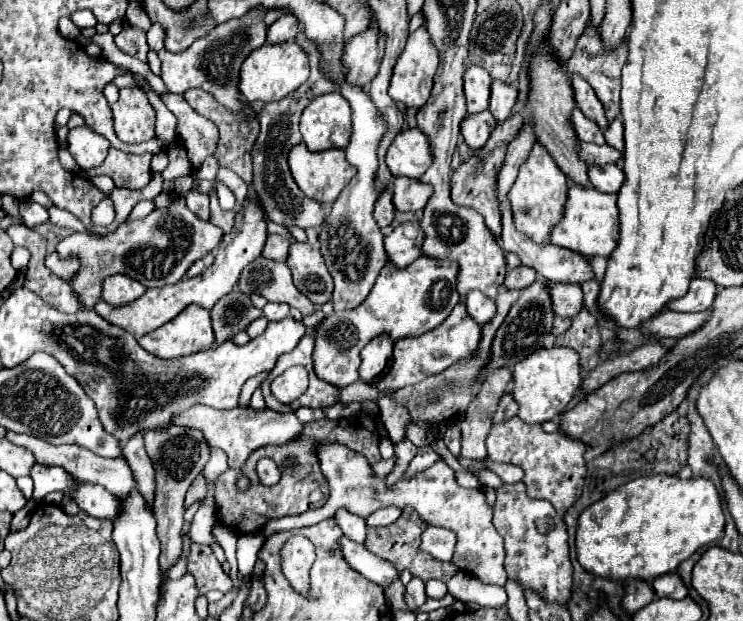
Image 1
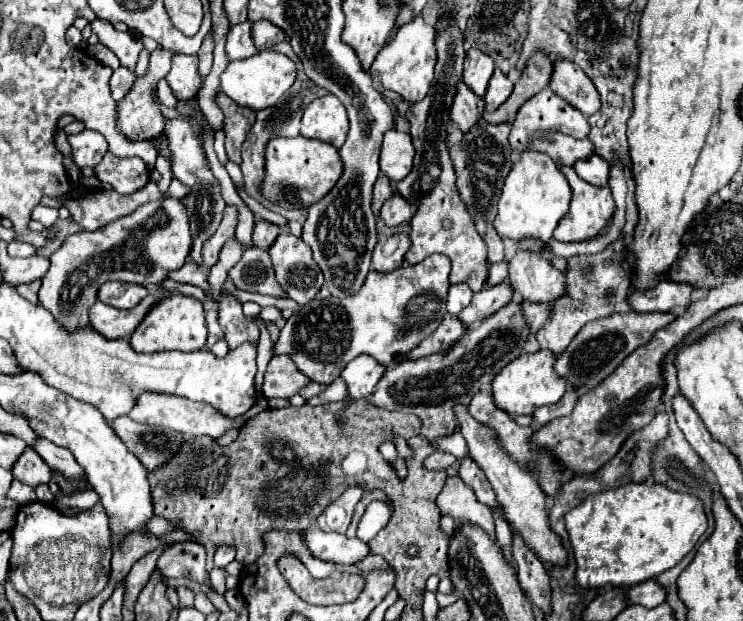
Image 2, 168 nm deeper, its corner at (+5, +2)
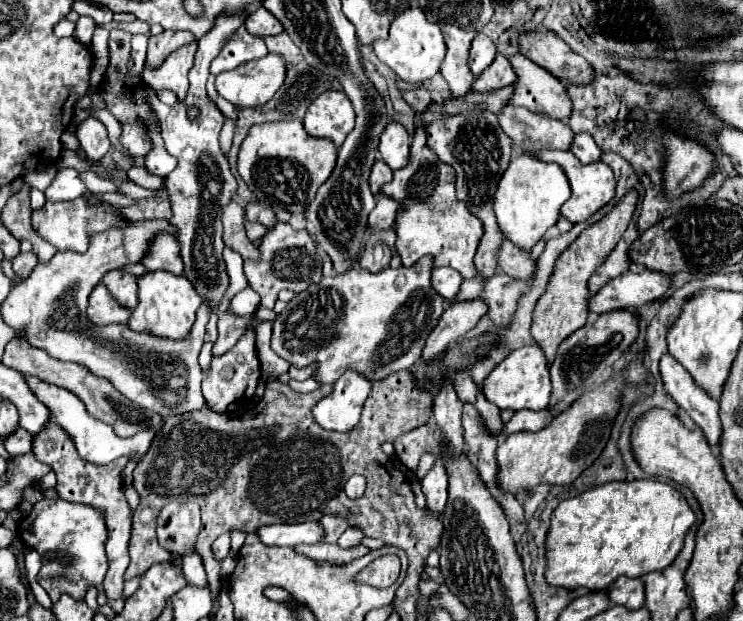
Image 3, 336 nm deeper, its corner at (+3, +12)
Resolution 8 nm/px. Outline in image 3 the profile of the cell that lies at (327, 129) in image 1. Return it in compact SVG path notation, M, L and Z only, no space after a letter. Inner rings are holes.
M329 90L317 96L305 112L305 130L315 138L329 138L341 146L355 126L355 110L345 92Z

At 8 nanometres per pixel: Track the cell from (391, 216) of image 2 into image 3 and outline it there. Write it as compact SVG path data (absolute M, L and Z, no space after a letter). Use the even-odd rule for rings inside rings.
M381 196L375 204L375 208L369 212L369 220L367 226L369 230L387 230L393 226L393 216L397 212L397 204L393 204L393 200L385 200L385 196Z

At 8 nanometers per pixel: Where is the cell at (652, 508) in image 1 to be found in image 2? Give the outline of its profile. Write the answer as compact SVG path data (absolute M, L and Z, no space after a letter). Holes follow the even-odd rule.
M631 482L613 490L587 496L579 506L565 514L565 526L569 532L571 548L575 552L575 578L579 586L603 588L607 584L613 584L621 588L631 588L677 566L707 530L707 516L703 510L703 502L693 494L675 492L663 484Z

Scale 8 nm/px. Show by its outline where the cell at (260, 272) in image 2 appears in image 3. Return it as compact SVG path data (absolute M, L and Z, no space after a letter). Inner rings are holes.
M231 200L227 206L221 210L221 222L223 222L223 242L227 246L233 246L243 258L257 258L257 246L249 242L245 228L243 228L243 216L245 210L241 208L239 202Z

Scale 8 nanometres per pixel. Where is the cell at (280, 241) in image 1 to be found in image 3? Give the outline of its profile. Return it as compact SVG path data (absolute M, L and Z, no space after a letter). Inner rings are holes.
M247 202L245 204L245 218L251 220L251 222L261 222L265 226L273 226L275 224L275 212L269 204L263 204L263 202Z

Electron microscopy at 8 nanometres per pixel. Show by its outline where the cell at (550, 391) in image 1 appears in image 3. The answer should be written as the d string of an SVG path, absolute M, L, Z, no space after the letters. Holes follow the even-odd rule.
M537 344L513 350L501 364L493 368L493 372L483 382L483 394L489 402L493 402L499 410L543 410L551 396L551 380L545 354Z

